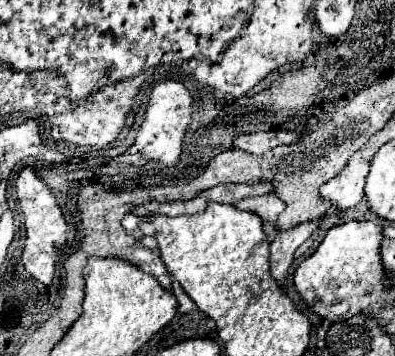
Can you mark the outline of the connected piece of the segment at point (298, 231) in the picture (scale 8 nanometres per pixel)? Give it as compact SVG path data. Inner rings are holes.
M303 222L291 230L285 230L285 232L277 232L275 240L271 242L271 276L283 284L285 276L287 276L287 270L291 268L293 264L293 252L317 230L319 222Z

